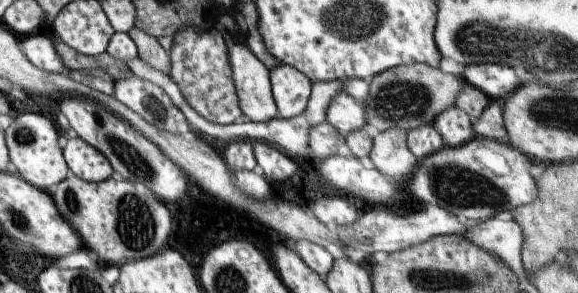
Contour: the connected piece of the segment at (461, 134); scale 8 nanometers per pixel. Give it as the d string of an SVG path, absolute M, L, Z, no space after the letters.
M455 105L437 115L433 126L443 137L444 146L462 145L476 137L469 115Z

